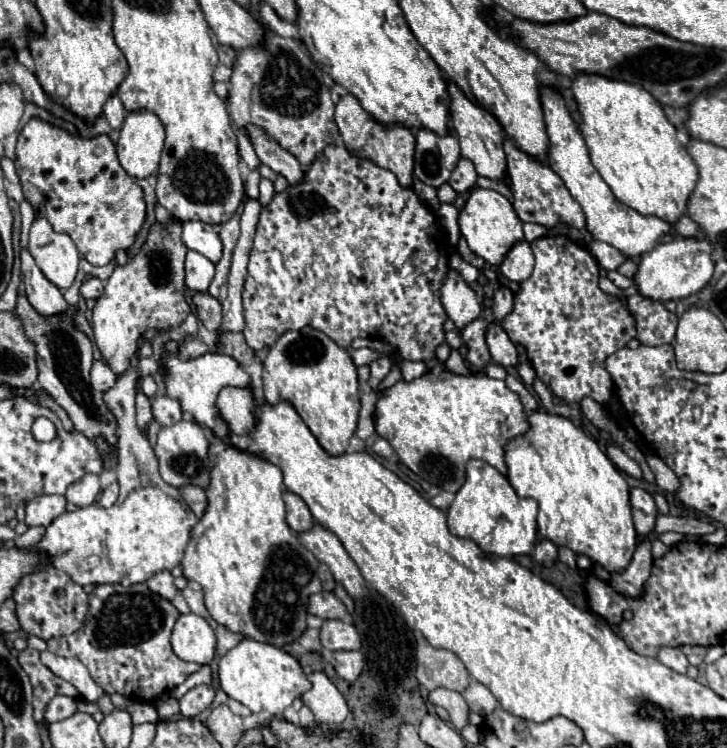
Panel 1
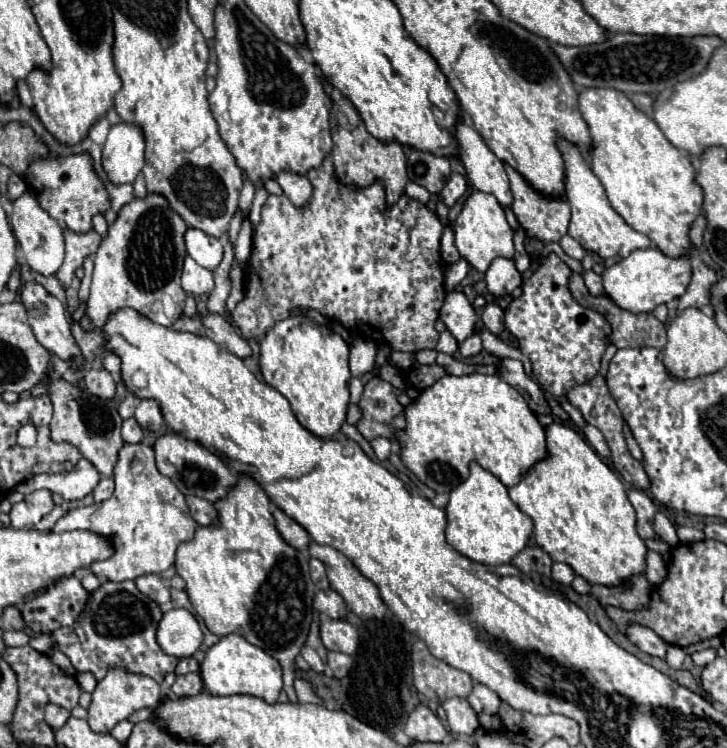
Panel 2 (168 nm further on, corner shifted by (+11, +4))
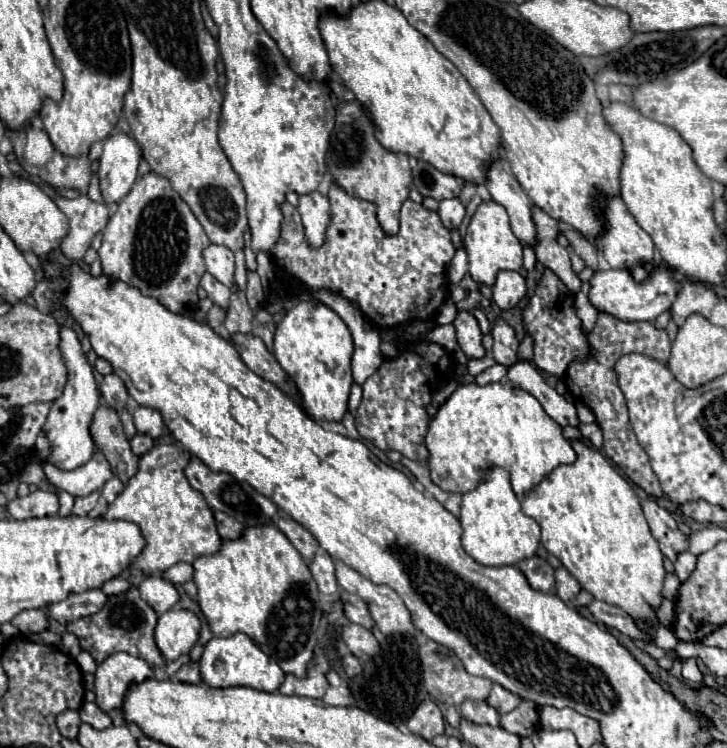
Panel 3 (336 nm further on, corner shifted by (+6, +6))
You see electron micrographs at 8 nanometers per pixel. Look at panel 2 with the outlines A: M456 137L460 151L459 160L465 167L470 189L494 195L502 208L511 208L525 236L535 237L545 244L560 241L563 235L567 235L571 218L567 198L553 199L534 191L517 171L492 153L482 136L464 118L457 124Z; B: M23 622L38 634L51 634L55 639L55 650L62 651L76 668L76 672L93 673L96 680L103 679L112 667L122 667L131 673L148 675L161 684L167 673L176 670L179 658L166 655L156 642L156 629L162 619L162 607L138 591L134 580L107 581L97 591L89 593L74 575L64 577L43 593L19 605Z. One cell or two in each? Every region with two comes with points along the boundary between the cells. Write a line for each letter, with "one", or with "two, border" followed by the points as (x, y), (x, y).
A: two, border (505, 164), (504, 170), (513, 196), (511, 207)
B: two, border (90, 593), (82, 612), (72, 624), (60, 627), (51, 634)

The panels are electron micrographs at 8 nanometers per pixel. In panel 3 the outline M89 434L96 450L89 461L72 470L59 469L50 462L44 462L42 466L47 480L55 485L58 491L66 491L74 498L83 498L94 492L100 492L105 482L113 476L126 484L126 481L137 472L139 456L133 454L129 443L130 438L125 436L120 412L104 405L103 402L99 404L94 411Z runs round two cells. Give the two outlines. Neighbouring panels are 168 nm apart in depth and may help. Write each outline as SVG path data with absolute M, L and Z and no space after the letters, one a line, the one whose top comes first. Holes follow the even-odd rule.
M103 402L99 404L94 411L89 434L95 450L109 462L113 476L126 484L137 472L139 456L133 454L130 438L125 436L120 412L104 405Z
M95 451L89 461L72 470L59 469L50 462L44 462L42 467L47 480L58 491L66 491L74 498L100 492L105 482L113 477L109 462L99 451Z

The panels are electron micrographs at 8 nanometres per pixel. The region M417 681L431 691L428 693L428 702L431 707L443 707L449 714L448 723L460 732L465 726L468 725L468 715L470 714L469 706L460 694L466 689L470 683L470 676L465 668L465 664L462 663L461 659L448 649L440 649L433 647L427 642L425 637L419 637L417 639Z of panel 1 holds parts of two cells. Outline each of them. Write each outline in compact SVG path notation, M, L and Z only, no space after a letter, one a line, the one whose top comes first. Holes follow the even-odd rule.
M425 637L417 639L417 681L429 689L445 687L458 693L470 683L470 676L461 659L448 649L433 647Z
M437 687L428 693L428 702L431 707L443 707L449 714L448 723L460 732L468 725L469 706L462 695L452 689Z

